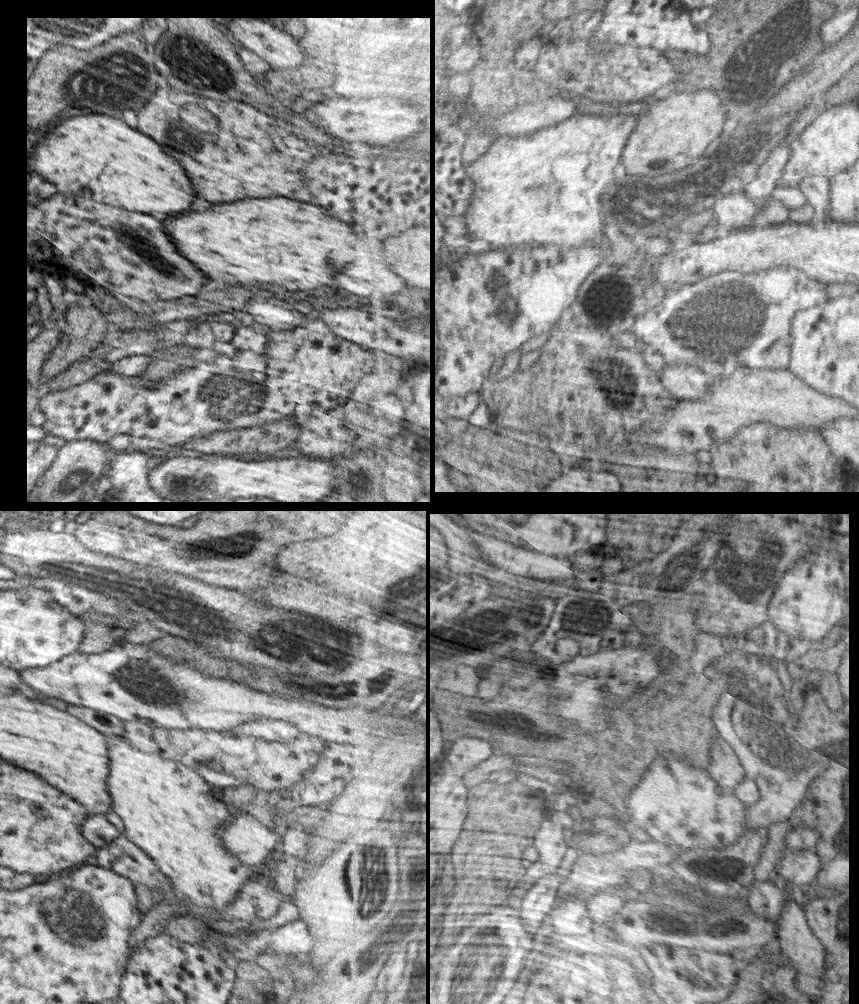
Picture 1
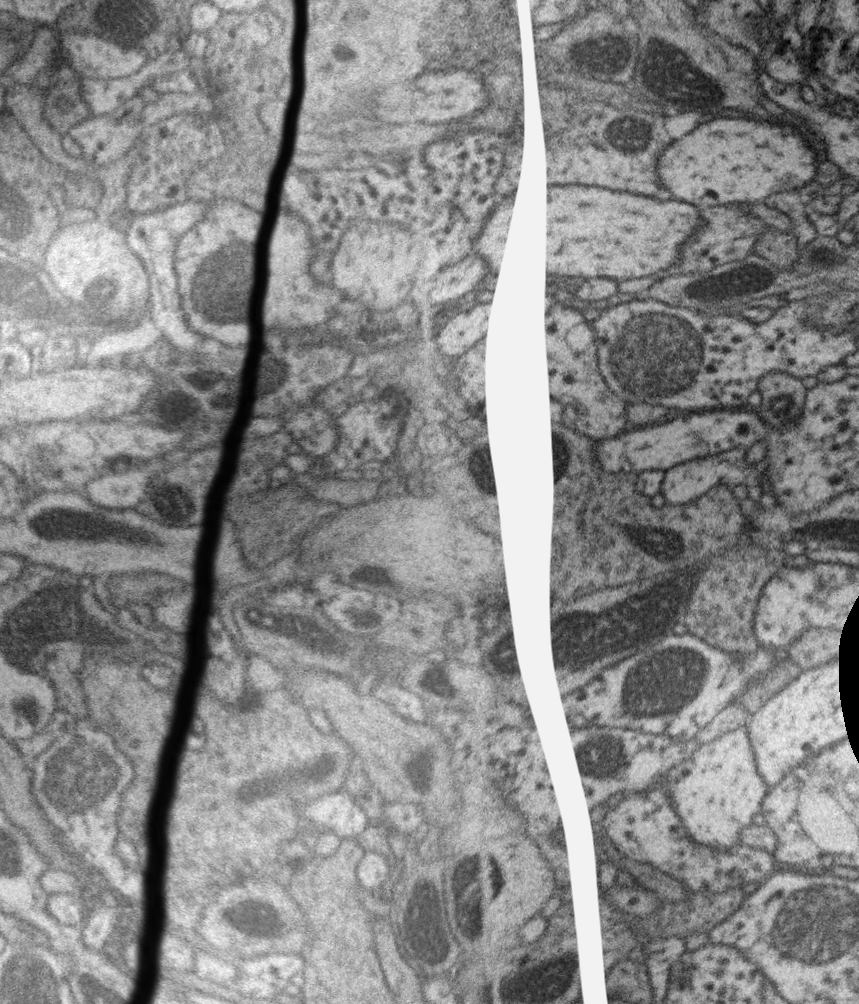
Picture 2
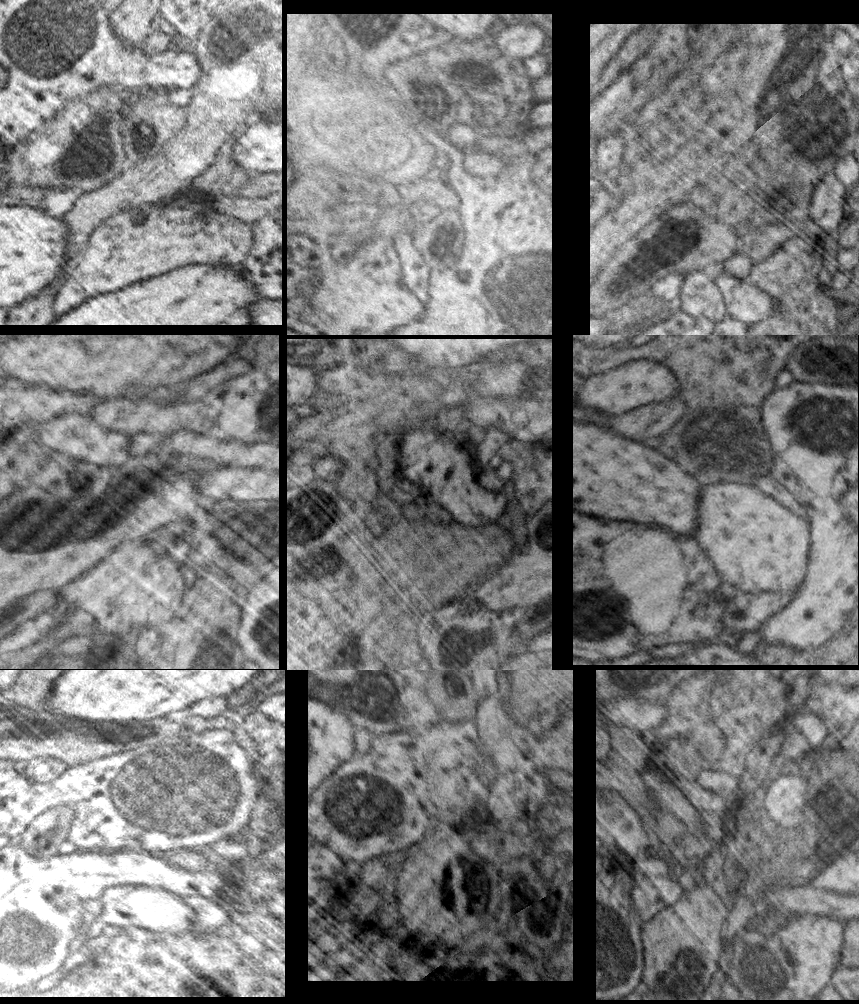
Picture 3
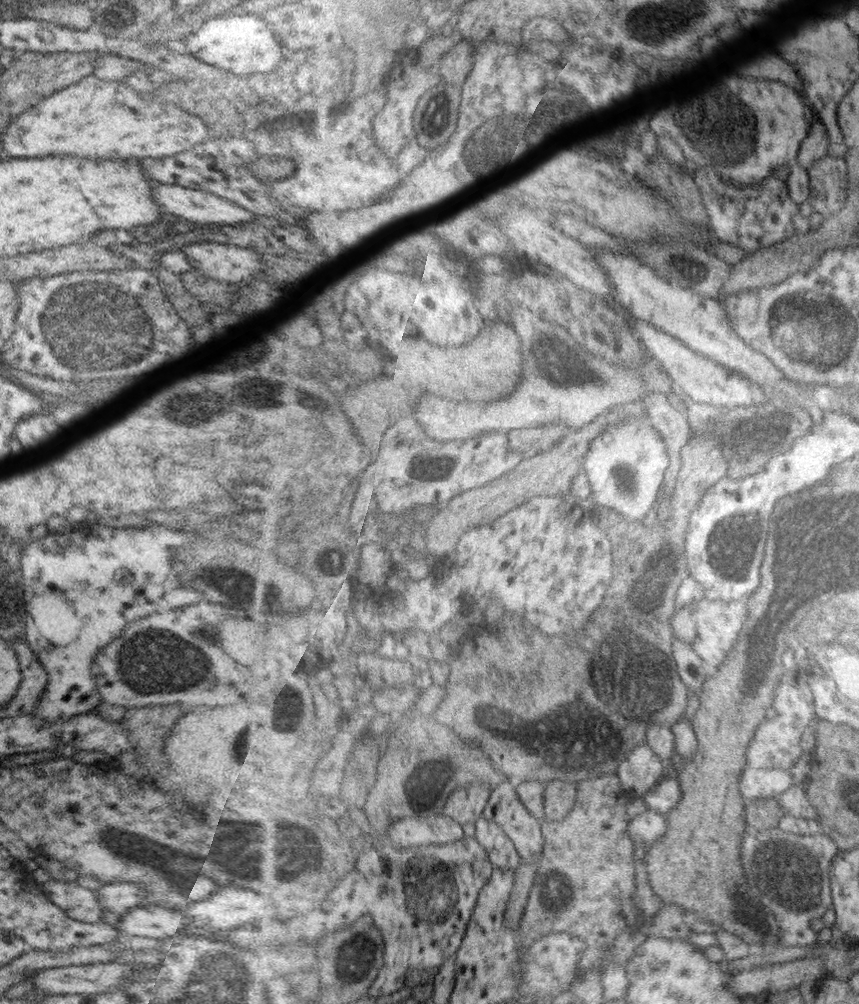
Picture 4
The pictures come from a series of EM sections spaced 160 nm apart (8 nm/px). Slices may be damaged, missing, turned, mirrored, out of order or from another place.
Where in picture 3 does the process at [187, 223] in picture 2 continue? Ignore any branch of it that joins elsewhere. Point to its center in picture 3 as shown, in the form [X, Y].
[648, 897]

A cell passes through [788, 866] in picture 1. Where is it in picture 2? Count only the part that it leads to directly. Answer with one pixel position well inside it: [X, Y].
[65, 909]

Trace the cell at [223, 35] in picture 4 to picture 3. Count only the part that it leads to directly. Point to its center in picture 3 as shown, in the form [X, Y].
[265, 146]

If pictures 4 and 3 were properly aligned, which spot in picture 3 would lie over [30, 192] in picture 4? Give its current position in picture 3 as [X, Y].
[94, 687]

